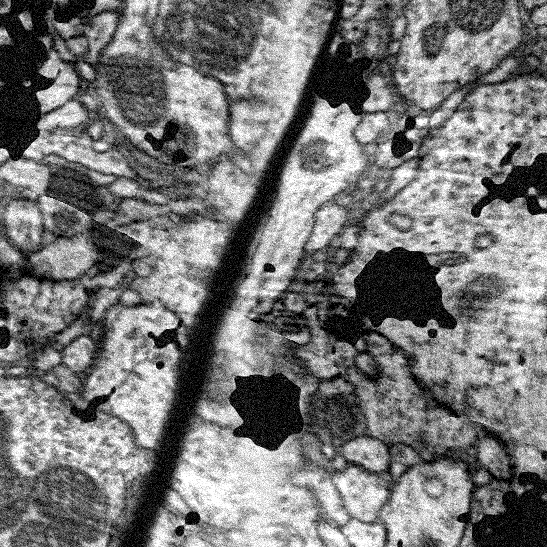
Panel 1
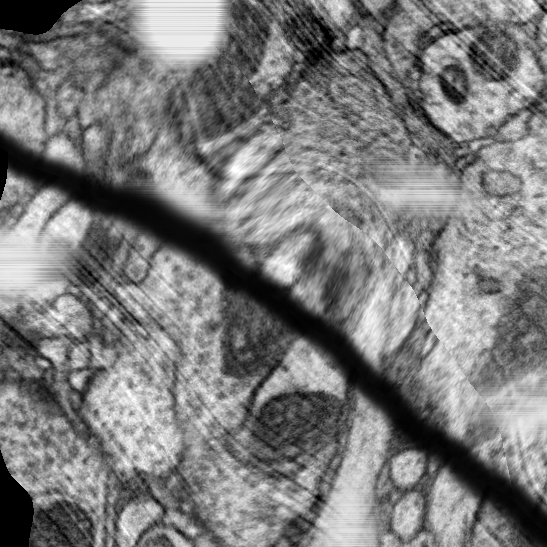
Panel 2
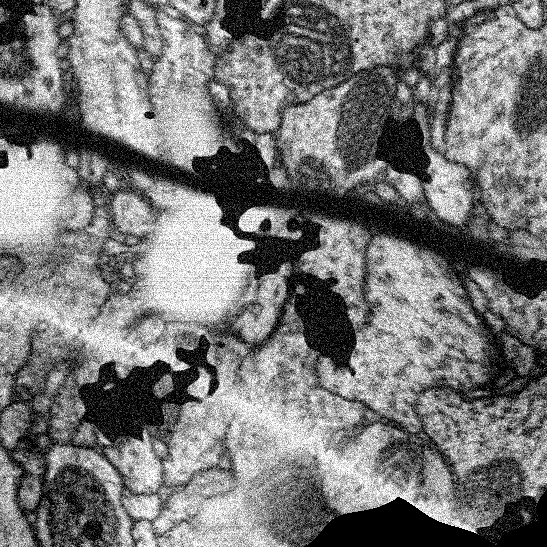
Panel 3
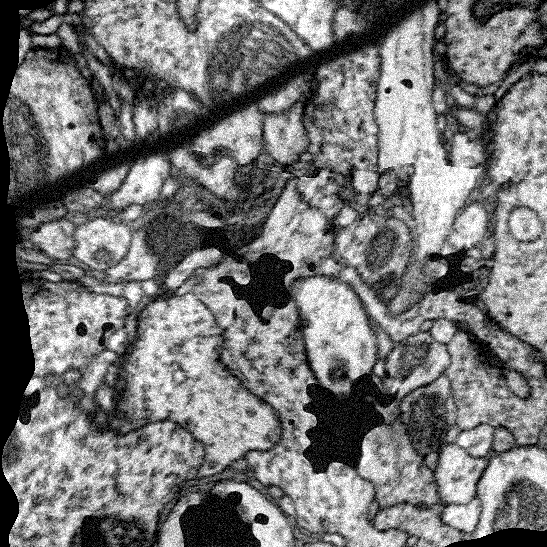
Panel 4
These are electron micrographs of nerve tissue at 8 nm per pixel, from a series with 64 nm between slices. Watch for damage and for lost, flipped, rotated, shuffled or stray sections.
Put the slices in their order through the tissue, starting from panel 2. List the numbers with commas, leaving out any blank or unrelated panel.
2, 1, 4, 3

